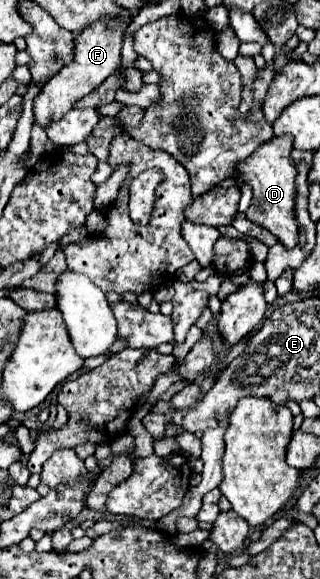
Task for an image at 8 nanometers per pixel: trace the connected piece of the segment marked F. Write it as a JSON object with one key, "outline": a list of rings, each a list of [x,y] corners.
{"outline":[[[95,22],[83,32],[77,32],[75,36],[75,60],[67,68],[61,68],[59,74],[55,74],[37,94],[35,98],[35,122],[43,130],[51,124],[61,120],[69,110],[73,110],[75,102],[93,92],[111,72],[121,68],[121,42],[123,42],[123,32],[107,32],[105,22]]]}

